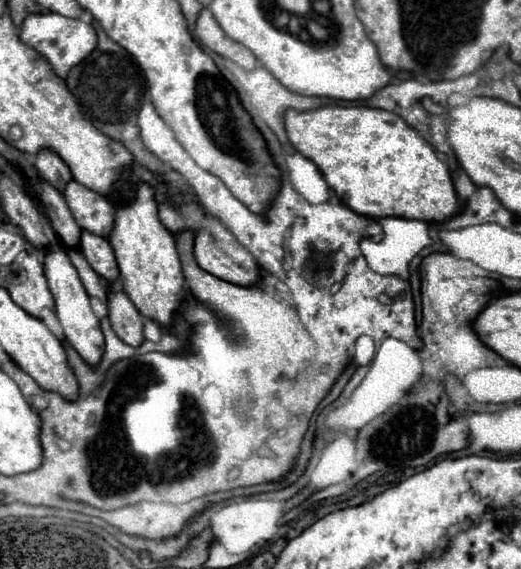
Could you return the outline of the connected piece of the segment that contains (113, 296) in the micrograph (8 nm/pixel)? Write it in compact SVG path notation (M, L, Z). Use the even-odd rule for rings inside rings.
M107 283L107 309L111 327L117 333L117 337L131 347L139 347L145 339L141 313L131 303L131 299L123 291L113 289L111 283Z

